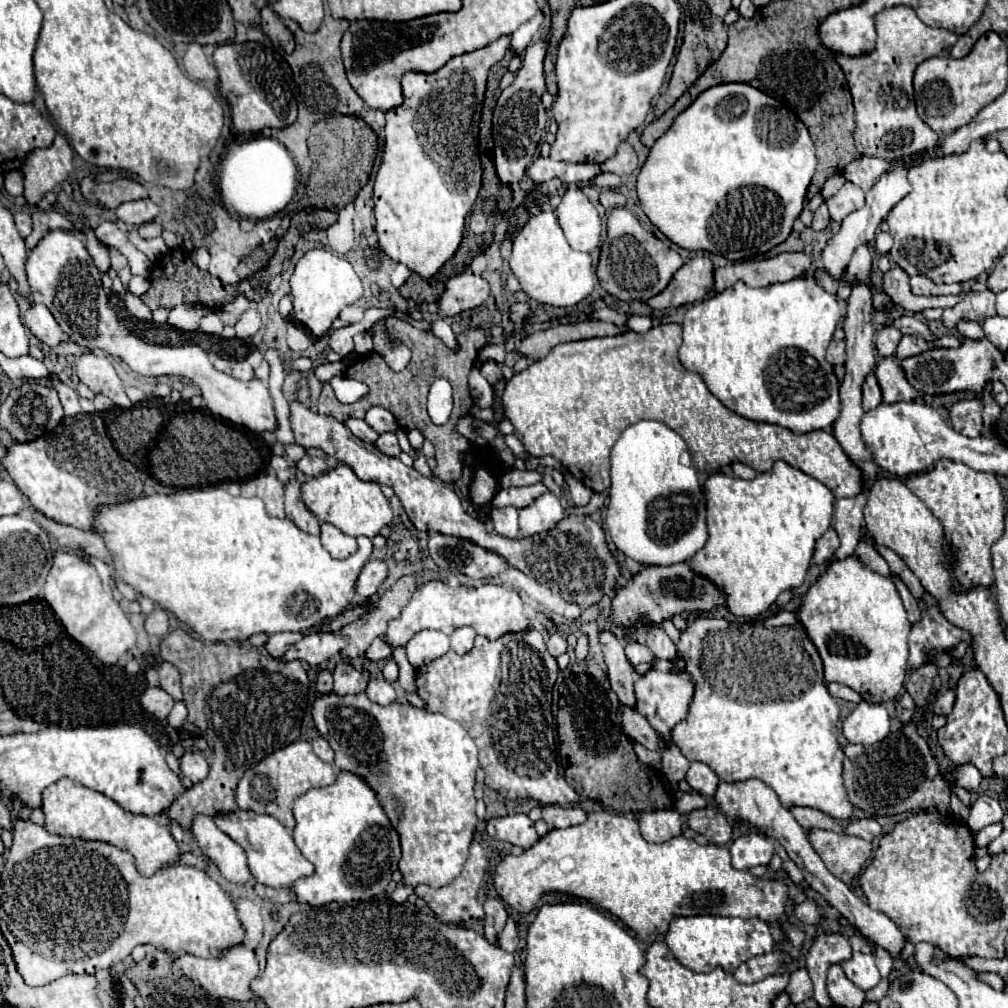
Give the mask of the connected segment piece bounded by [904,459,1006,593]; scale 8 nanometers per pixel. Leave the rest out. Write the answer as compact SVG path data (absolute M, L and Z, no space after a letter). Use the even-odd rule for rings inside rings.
M940 459L930 471L908 475L906 487L918 495L926 507L940 519L948 545L952 547L954 565L948 567L952 589L966 593L974 587L992 587L994 573L990 563L990 547L1004 535L1006 501L994 473L980 473L964 463Z

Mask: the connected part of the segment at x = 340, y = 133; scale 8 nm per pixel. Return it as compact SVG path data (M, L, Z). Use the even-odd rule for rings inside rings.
M334 115L330 119L318 121L308 137L312 171L306 183L306 195L314 207L340 211L346 207L358 191L368 183L372 163L376 157L378 139L372 129L352 115Z

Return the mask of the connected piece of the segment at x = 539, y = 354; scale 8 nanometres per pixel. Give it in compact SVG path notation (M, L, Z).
M580 321L580 323L570 323L570 325L556 325L546 331L534 331L530 335L526 335L522 339L518 351L524 357L538 361L538 359L546 357L550 353L550 349L556 347L558 343L618 335L618 333L622 333L620 327L616 327L614 323L604 323L604 321Z

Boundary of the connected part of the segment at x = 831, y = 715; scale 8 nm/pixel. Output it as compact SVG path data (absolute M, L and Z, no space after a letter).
M782 611L768 619L742 623L720 617L696 617L686 621L686 629L680 631L672 673L678 671L678 655L686 663L684 671L694 681L694 697L688 707L688 717L670 731L670 737L688 761L706 763L728 783L760 779L776 791L786 809L814 807L834 819L846 821L852 817L854 807L842 785L844 753L840 753L842 747L836 727L840 709L826 689L820 655L796 617L796 611Z

